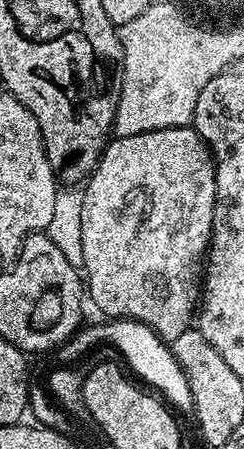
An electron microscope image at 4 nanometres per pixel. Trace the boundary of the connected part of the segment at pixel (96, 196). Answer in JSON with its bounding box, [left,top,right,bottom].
[80,126,216,344]

